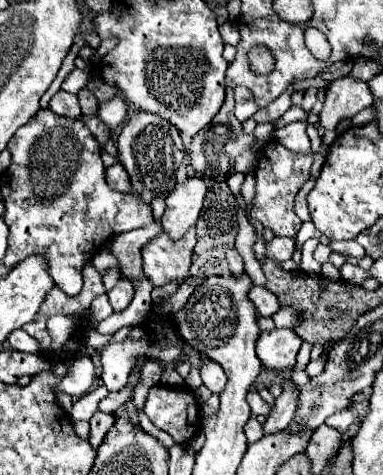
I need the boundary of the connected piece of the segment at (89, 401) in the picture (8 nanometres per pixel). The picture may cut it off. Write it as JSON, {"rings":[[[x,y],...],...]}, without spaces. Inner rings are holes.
{"rings":[[[101,384],[95,390],[91,390],[87,396],[81,396],[71,410],[71,420],[91,420],[91,416],[97,412],[97,404],[99,400],[103,400],[107,396],[107,388]]]}

